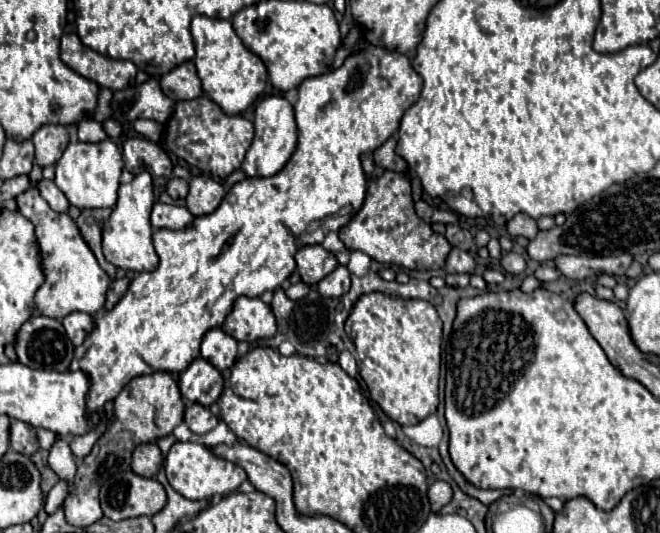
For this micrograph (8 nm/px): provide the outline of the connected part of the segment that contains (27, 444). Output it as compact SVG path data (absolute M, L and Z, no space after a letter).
M12 420L10 424L10 448L30 456L38 450L38 440L36 440L36 430L20 420Z

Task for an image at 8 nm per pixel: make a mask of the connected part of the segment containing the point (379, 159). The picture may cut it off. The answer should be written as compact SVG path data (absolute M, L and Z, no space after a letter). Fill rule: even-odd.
M396 138L386 140L380 148L376 148L376 150L372 152L372 156L374 156L374 164L376 164L376 166L382 166L382 168L386 168L386 170L404 172L406 166L408 166L406 160L396 154Z

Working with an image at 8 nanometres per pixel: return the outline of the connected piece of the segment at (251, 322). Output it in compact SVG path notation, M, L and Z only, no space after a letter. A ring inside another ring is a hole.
M240 296L236 298L232 312L226 316L222 330L236 340L256 342L276 334L276 320L270 306L266 306L260 298Z

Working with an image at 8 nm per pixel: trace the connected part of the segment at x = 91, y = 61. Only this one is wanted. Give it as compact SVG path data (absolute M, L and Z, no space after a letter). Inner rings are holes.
M78 34L62 36L60 58L74 72L108 90L122 90L130 86L138 72L138 66L130 60L112 60L86 48Z

